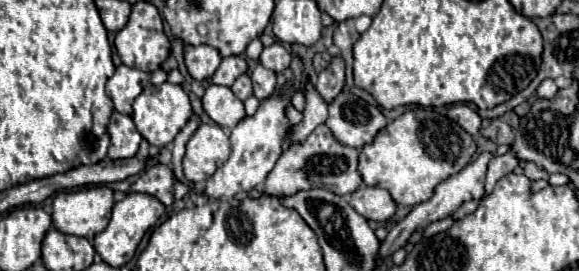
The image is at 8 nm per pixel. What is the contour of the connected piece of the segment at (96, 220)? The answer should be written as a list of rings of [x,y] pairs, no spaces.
[[[106,185],[62,191],[52,203],[52,223],[60,233],[92,239],[106,229],[114,207],[114,193]]]

